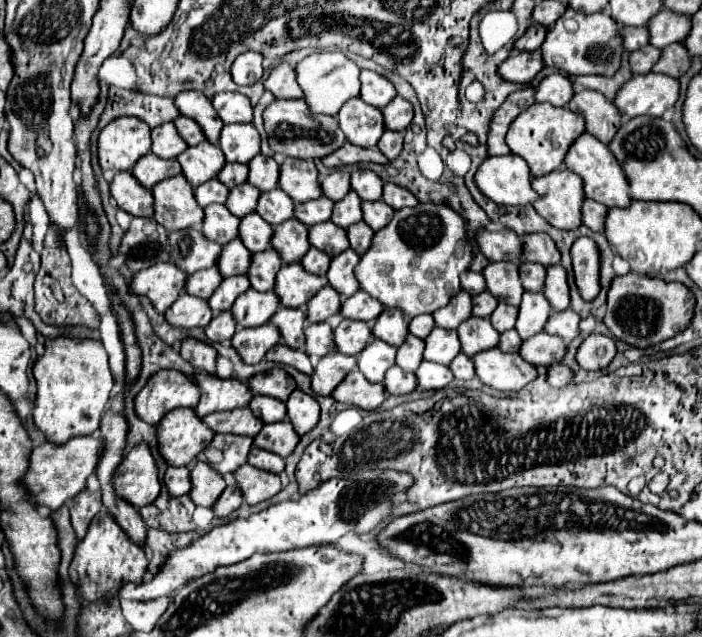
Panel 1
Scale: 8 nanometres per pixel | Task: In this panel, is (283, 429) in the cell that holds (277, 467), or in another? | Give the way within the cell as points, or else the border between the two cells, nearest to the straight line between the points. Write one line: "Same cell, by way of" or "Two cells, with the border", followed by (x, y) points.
Two cells, with the border (253, 445), (258, 446), (258, 448), (263, 448), (264, 450), (269, 450), (271, 453), (278, 454), (279, 457), (285, 459)

